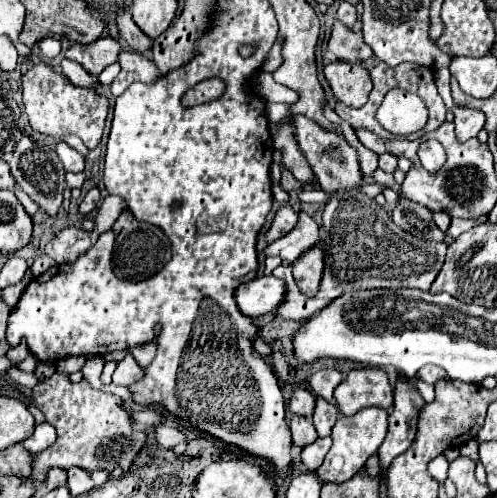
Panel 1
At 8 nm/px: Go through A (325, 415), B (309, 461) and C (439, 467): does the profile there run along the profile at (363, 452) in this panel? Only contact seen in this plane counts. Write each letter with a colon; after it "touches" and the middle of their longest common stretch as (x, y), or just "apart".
A: touches (333, 424)
B: touches (326, 453)
C: apart

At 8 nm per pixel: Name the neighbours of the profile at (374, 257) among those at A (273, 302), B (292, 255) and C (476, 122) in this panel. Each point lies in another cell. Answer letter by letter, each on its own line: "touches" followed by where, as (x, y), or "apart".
A: touches (285, 287)
B: touches (321, 237)
C: apart

